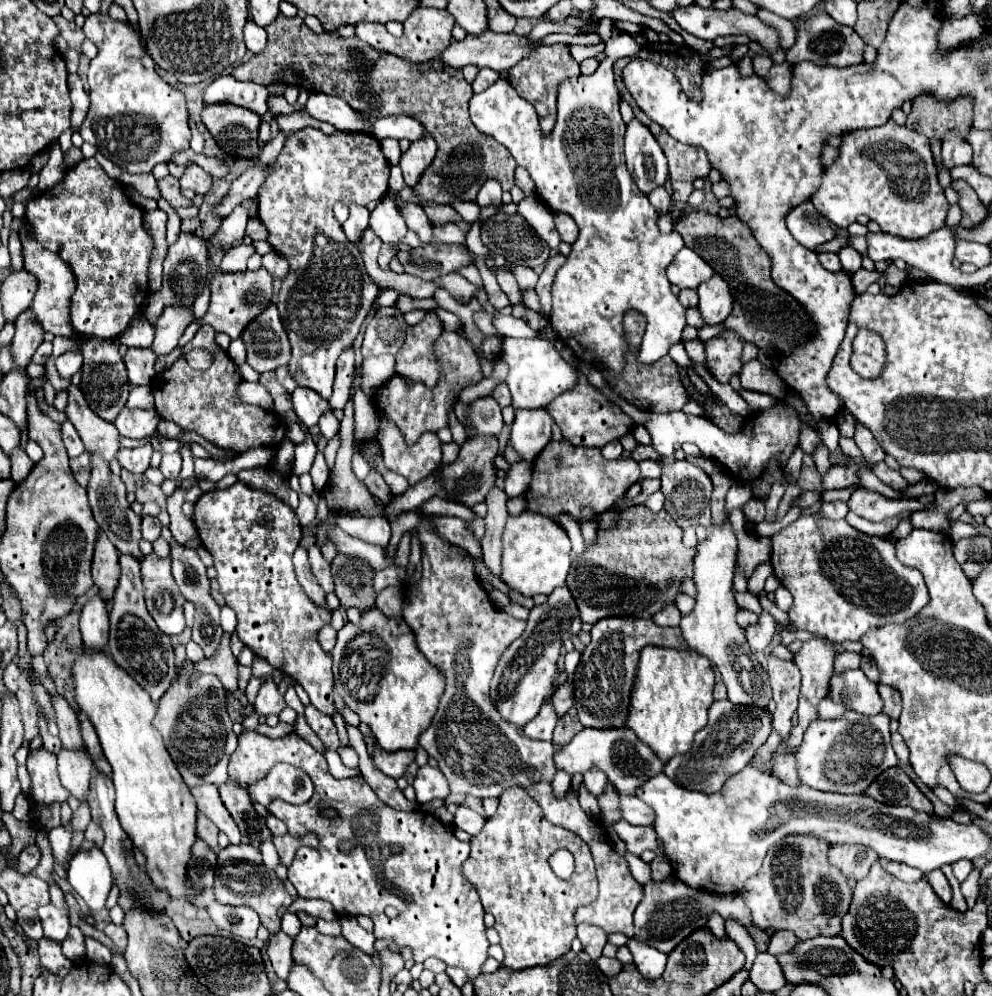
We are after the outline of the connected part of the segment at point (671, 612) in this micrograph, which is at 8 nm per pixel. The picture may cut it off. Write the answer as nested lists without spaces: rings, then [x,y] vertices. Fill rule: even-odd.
[[[670,606],[654,616],[654,622],[662,628],[674,628],[674,626],[678,626],[678,620],[680,620],[680,612],[676,606]]]

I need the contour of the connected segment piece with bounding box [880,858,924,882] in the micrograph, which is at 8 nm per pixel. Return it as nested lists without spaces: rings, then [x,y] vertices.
[[[880,858],[880,864],[892,874],[896,876],[898,880],[902,882],[918,882],[924,878],[924,872],[918,872],[918,868],[910,868],[906,864],[898,864],[898,862],[890,862],[890,860],[882,860]]]

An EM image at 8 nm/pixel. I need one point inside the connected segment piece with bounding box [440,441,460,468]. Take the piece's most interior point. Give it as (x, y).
(450, 450)

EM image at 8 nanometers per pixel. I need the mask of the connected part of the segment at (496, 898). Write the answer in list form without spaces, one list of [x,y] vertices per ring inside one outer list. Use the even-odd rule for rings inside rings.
[[[514,786],[500,796],[496,814],[488,818],[482,832],[472,838],[470,848],[472,852],[462,872],[480,894],[484,910],[496,918],[494,928],[504,950],[500,966],[508,972],[520,972],[532,966],[546,966],[570,952],[570,944],[576,938],[574,912],[598,896],[592,854],[580,836],[550,824],[528,792]],[[558,848],[566,848],[574,854],[576,872],[570,880],[558,878],[548,864],[548,858]]]

